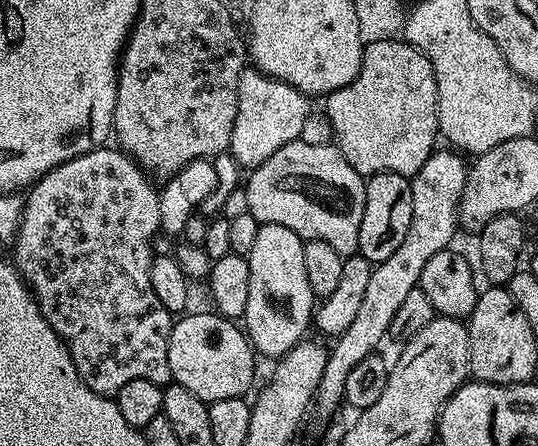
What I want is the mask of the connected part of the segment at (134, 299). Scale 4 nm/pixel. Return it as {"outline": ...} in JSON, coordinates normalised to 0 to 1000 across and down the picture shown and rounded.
{"outline":[[[219,332],[175,334],[128,357],[58,417],[32,525],[32,601],[50,632],[72,695],[125,774],[128,796],[167,872],[212,892],[247,850],[277,850],[309,865],[320,852],[314,823],[314,751],[322,706],[292,670],[281,632],[281,547],[297,520],[299,444],[279,415],[275,390]]]}

